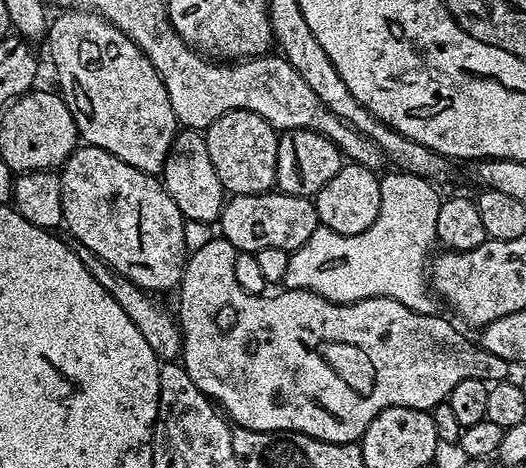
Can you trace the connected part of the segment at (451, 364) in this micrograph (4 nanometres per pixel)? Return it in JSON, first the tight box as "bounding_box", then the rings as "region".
{"bounding_box":[179,235,510,443],"region":[[[214,235],[210,241],[205,241],[197,250],[188,254],[187,260],[181,270],[181,313],[179,309],[179,324],[181,326],[181,352],[183,364],[187,375],[191,375],[191,383],[199,387],[205,396],[212,399],[236,424],[242,429],[254,429],[257,433],[276,433],[278,431],[292,431],[306,433],[320,441],[335,441],[354,443],[360,442],[365,428],[383,411],[392,405],[402,405],[412,409],[424,409],[432,411],[448,398],[449,393],[459,383],[468,377],[480,377],[486,383],[501,381],[510,376],[510,362],[501,357],[491,355],[486,349],[473,345],[467,338],[455,333],[445,321],[436,321],[436,316],[428,313],[417,313],[414,309],[408,309],[403,303],[399,303],[390,297],[367,297],[362,301],[350,301],[342,303],[329,301],[326,297],[312,289],[286,288],[286,293],[277,293],[274,297],[260,293],[248,293],[235,283],[235,259],[237,253],[231,251],[229,240],[220,235]]]}

